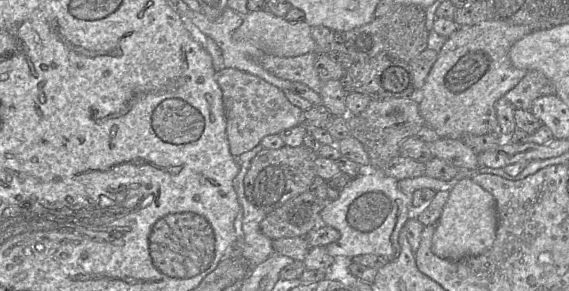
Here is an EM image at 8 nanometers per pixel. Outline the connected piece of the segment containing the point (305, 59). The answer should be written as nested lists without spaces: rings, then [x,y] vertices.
[[[309,52],[295,57],[277,57],[264,54],[260,65],[278,78],[300,82],[320,94],[322,82],[315,69],[317,52]]]

